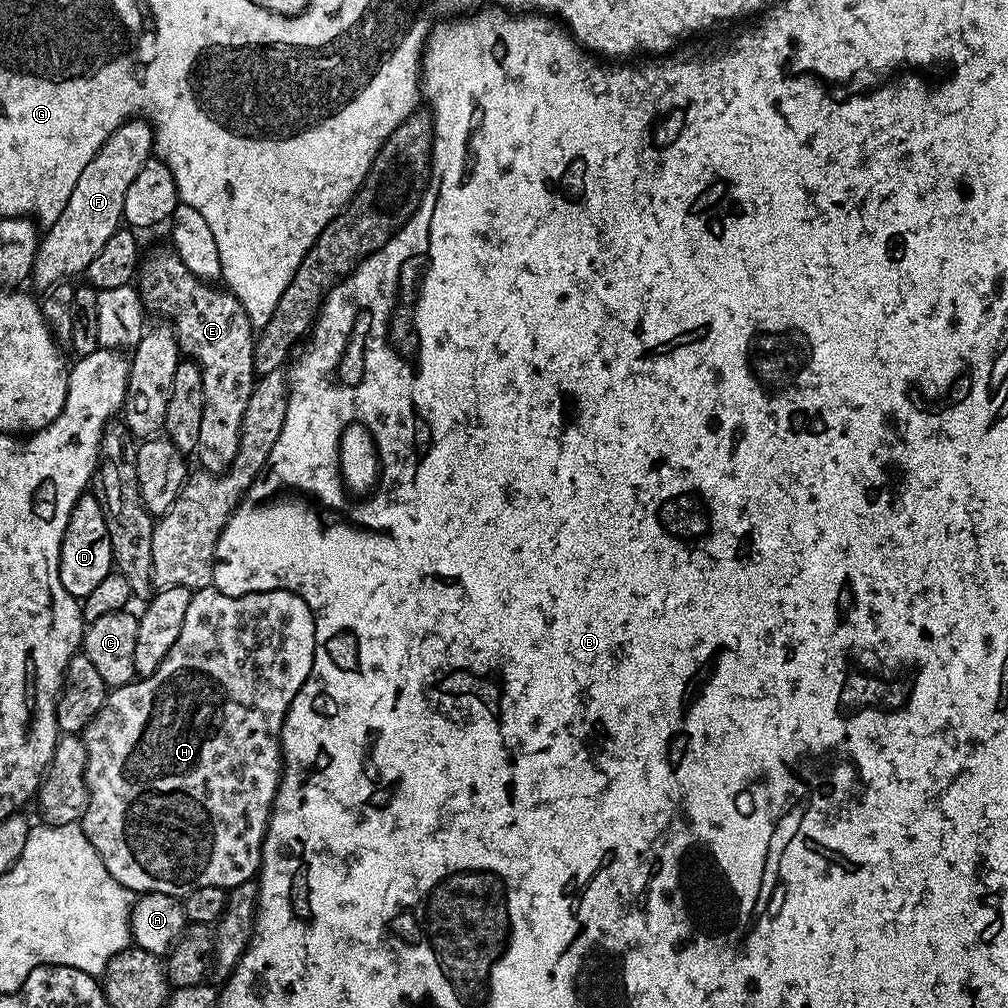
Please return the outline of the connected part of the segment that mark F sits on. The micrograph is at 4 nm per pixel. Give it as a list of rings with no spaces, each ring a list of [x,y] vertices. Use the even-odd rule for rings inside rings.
[[[143,118],[124,121],[118,130],[110,134],[110,138],[106,138],[96,157],[89,162],[86,170],[82,170],[78,182],[74,182],[70,202],[66,202],[62,214],[58,214],[58,222],[47,225],[40,237],[31,275],[31,279],[36,280],[37,289],[43,290],[60,280],[68,280],[75,272],[83,273],[90,266],[90,261],[98,250],[102,250],[110,234],[121,228],[126,190],[130,190],[130,182],[134,182],[138,170],[142,170],[153,152],[152,125]]]

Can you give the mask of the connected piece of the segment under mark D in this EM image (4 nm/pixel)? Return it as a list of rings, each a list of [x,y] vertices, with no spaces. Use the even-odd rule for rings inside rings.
[[[85,494],[74,502],[74,510],[70,510],[70,522],[64,531],[60,547],[60,577],[62,586],[77,598],[90,594],[113,571],[112,551],[110,550],[110,534],[106,534],[106,518],[104,507],[100,505],[99,495]]]

